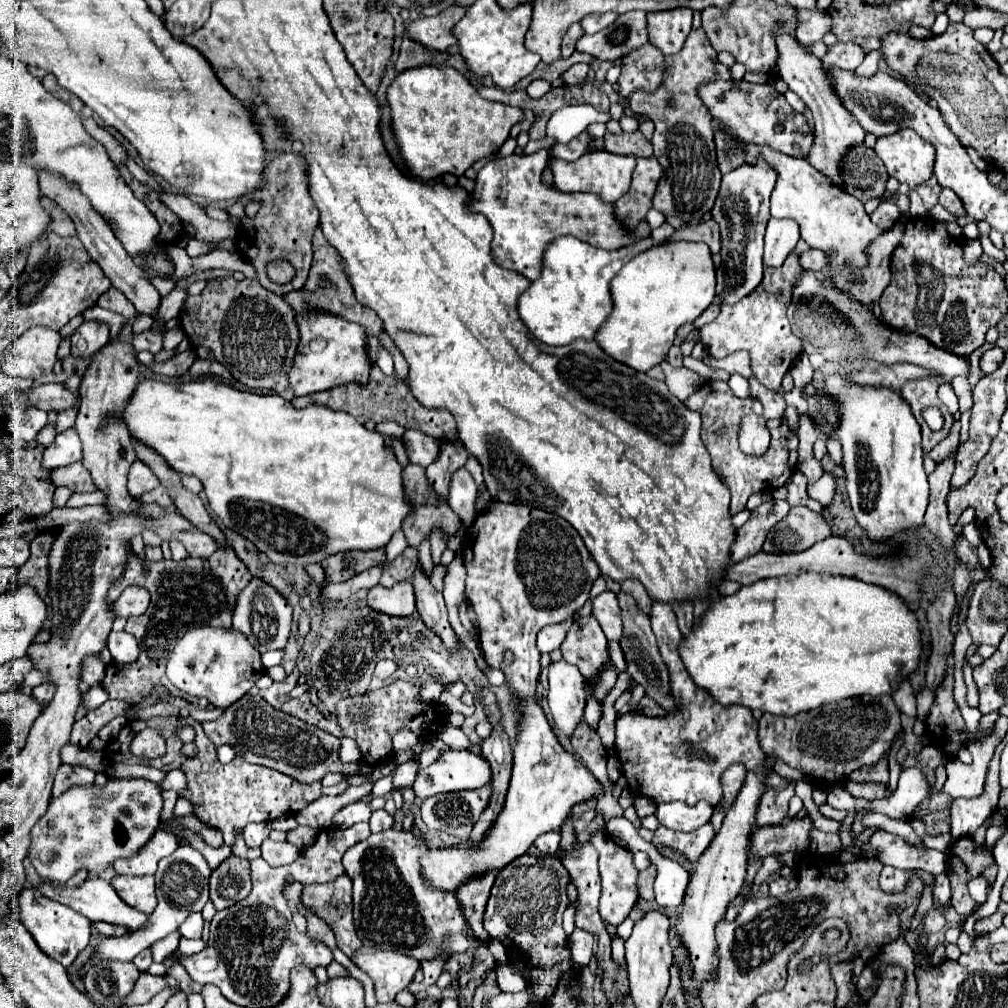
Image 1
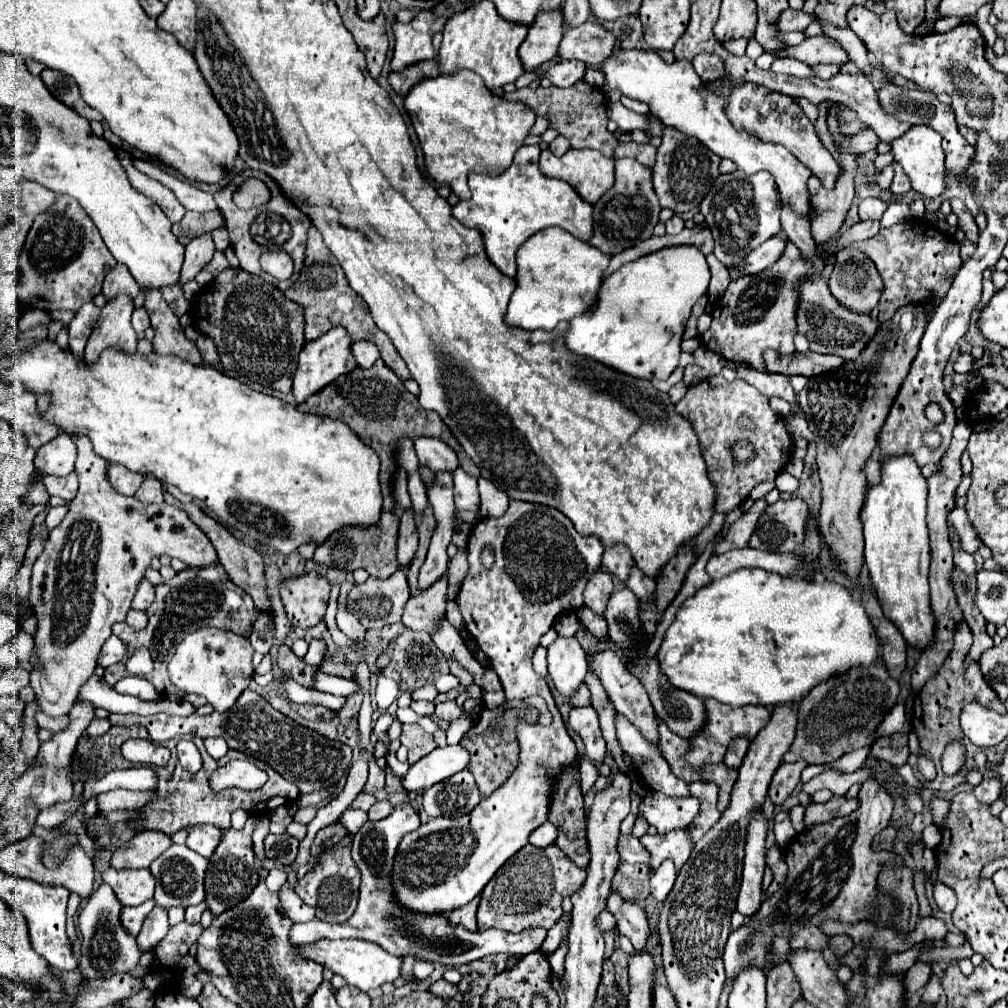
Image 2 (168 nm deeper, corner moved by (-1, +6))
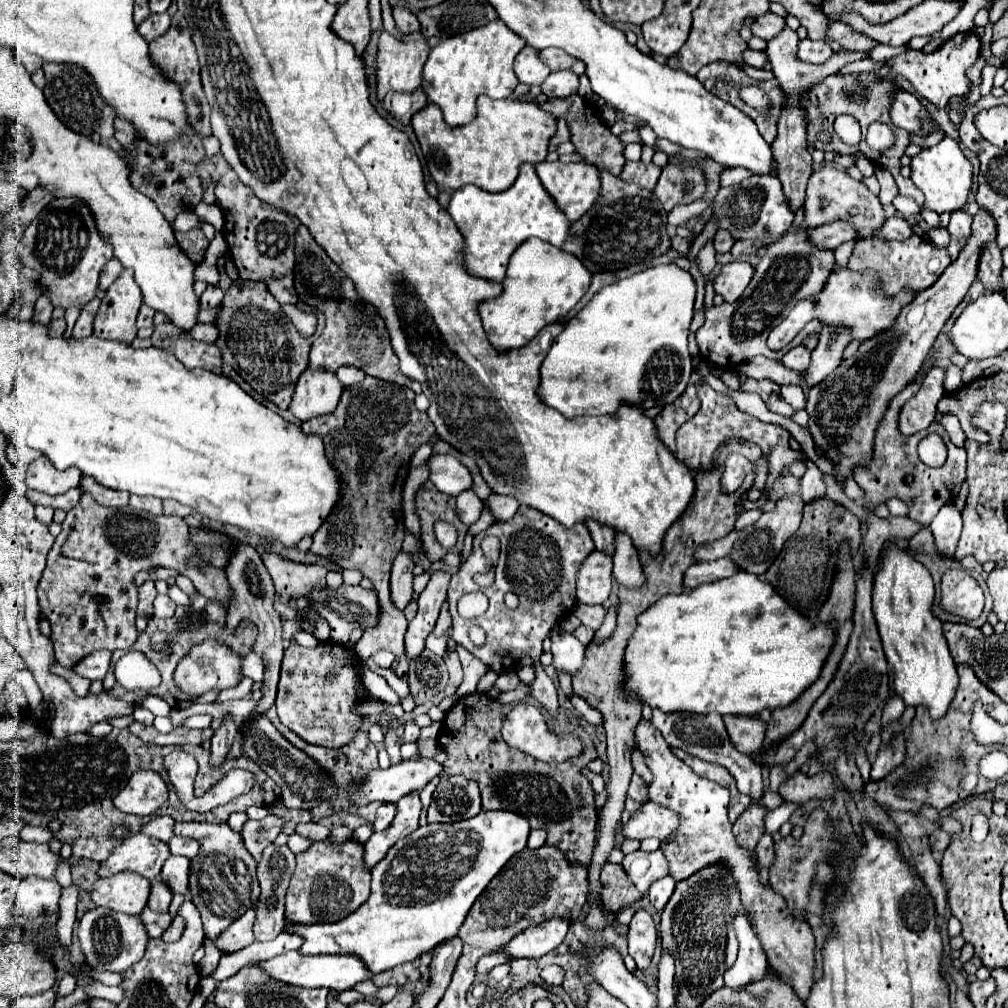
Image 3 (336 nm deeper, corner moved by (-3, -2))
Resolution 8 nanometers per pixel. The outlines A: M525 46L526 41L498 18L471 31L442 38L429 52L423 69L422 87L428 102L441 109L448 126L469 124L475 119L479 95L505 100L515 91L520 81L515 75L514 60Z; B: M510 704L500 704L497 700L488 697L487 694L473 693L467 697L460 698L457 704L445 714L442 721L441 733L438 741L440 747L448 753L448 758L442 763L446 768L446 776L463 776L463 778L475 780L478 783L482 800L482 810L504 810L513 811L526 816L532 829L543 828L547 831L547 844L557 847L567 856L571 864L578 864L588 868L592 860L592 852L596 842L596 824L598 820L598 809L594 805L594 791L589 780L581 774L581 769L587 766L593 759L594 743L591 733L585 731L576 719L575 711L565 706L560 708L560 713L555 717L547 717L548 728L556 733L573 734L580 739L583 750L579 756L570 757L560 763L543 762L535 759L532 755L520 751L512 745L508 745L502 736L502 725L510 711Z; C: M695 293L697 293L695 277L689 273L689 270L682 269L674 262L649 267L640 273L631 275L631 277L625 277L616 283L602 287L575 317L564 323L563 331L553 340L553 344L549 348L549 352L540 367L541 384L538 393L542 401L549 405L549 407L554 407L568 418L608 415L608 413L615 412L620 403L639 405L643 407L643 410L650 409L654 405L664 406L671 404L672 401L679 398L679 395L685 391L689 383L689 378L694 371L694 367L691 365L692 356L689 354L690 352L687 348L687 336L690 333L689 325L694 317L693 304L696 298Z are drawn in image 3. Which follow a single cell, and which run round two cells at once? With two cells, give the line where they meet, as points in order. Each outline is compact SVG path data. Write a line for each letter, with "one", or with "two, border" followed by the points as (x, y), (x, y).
A: one
B: one
C: one

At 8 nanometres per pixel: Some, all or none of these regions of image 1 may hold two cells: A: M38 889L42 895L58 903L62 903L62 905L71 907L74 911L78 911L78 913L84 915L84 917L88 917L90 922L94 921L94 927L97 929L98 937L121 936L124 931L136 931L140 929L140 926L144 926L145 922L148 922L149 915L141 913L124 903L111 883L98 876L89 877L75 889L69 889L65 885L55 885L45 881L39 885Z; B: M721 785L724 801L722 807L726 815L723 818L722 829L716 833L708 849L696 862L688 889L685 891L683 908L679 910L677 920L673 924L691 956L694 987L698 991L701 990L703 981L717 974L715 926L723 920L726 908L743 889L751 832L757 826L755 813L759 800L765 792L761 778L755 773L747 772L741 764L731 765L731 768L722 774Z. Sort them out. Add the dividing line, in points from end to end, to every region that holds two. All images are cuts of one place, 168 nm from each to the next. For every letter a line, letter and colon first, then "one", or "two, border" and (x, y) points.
A: two, border (94, 922), (98, 920), (111, 922), (119, 925), (124, 930)
B: two, border (747, 772), (739, 793), (731, 807), (725, 811)

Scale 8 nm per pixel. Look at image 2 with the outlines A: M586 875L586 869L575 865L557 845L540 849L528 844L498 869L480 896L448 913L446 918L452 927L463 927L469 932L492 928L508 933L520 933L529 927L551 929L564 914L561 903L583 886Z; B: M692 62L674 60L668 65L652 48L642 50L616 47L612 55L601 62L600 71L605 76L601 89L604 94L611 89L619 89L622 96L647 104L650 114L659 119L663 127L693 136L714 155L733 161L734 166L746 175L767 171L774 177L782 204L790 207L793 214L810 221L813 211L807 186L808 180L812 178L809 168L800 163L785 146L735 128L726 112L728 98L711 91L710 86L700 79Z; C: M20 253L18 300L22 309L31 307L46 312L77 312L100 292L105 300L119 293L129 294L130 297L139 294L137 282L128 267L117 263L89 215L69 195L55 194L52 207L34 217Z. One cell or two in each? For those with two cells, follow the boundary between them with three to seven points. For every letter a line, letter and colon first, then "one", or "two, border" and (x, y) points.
A: two, border (480, 896), (475, 913), (476, 929), (478, 931)
B: one
C: two, border (117, 263), (104, 276), (101, 283), (102, 291)

